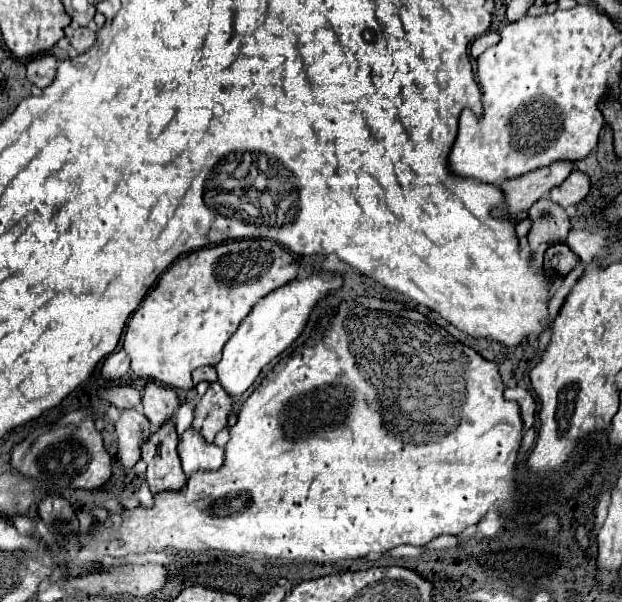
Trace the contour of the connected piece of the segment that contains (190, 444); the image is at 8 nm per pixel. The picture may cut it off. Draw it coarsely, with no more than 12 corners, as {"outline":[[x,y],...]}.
{"outline":[[188,428],[178,444],[186,476],[218,470],[224,450]]}

